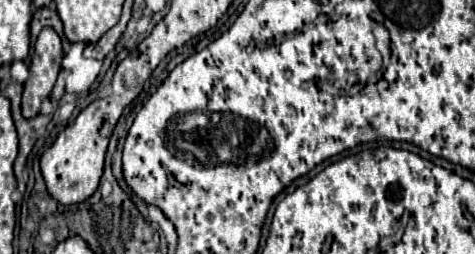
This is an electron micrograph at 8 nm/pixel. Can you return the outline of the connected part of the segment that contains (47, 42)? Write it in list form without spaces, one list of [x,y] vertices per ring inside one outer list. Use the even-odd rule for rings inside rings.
[[[45,27],[35,41],[35,53],[31,57],[29,77],[23,83],[21,113],[25,119],[37,117],[41,101],[49,97],[57,73],[61,71],[61,59],[63,59],[61,37],[51,27]]]

